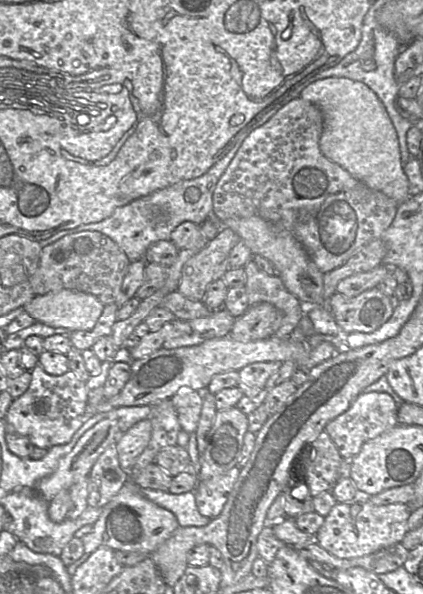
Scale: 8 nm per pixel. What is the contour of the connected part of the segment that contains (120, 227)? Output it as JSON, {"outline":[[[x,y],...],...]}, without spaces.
{"outline":[[[231,149],[203,175],[178,182],[137,198],[117,208],[111,216],[102,221],[66,229],[37,242],[44,247],[76,232],[96,231],[113,240],[131,262],[144,260],[150,245],[157,241],[169,241],[173,230],[182,222],[189,221],[200,225],[205,220],[211,219],[219,223],[213,215],[213,192],[236,153]]]}

